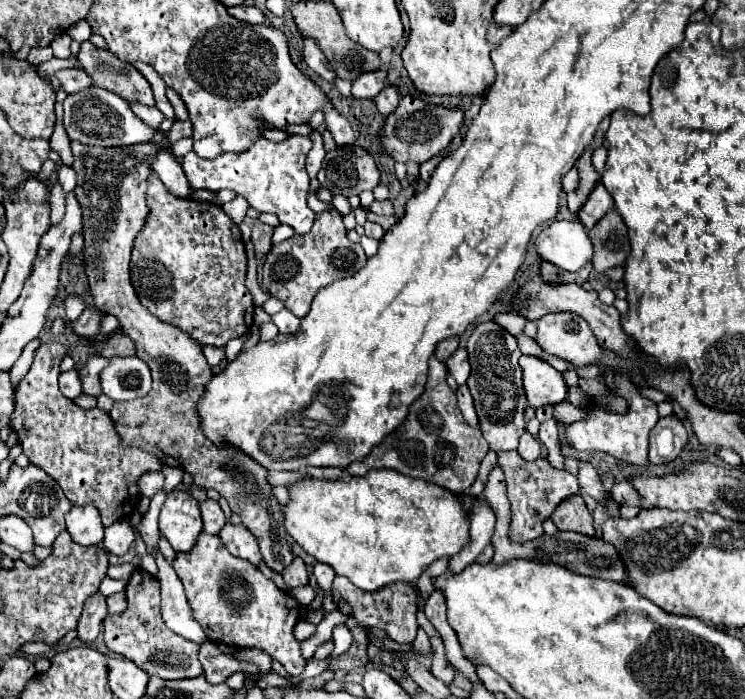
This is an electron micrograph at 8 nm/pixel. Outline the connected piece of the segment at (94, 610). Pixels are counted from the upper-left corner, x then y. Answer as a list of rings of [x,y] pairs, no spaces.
[[[93,594],[85,600],[85,608],[83,614],[77,622],[77,638],[85,644],[91,644],[99,632],[101,632],[101,624],[107,616],[107,606],[105,606],[105,596],[103,594]]]

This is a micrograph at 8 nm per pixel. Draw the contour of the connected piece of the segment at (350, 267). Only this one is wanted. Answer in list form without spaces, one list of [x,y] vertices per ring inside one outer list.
[[[323,212],[315,216],[315,224],[309,234],[305,236],[295,234],[289,240],[271,248],[263,266],[263,284],[271,292],[271,296],[283,300],[285,308],[289,308],[297,318],[303,318],[309,312],[311,300],[319,288],[339,278],[353,276],[365,266],[365,262],[367,256],[361,244],[353,244],[347,238],[341,214]]]

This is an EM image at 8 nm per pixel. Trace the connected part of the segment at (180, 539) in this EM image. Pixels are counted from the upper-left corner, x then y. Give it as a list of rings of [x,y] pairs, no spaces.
[[[171,490],[159,516],[159,530],[173,550],[189,552],[203,532],[199,502],[187,490]]]

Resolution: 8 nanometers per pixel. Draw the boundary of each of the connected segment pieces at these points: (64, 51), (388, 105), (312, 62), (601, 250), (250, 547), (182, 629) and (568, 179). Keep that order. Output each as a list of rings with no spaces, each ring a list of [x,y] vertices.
[[[66,32],[63,34],[59,34],[59,36],[55,37],[55,40],[51,42],[51,48],[53,48],[53,52],[55,52],[55,56],[59,56],[59,58],[69,58],[71,56],[71,36]]]
[[[387,86],[385,90],[381,90],[381,94],[375,98],[375,104],[381,112],[383,118],[387,118],[389,114],[393,114],[399,106],[399,96],[397,96],[397,90],[393,86]]]
[[[303,38],[303,60],[307,62],[307,66],[313,70],[313,72],[317,72],[323,80],[327,80],[327,82],[335,82],[335,78],[337,78],[337,74],[335,74],[335,70],[331,70],[331,66],[329,66],[329,60],[325,58],[325,54],[323,54],[323,50],[317,46],[317,42],[313,40],[313,38]]]
[[[617,210],[605,214],[605,218],[601,218],[601,224],[593,226],[589,234],[595,246],[595,254],[593,254],[595,272],[605,274],[607,270],[625,264],[631,252],[631,244],[627,238],[627,226]]]
[[[225,524],[219,538],[233,556],[251,562],[253,566],[261,562],[257,538],[253,538],[253,534],[245,528],[245,524]]]
[[[159,548],[153,550],[153,558],[159,566],[157,580],[161,584],[161,612],[163,612],[165,624],[175,634],[179,634],[187,640],[193,640],[197,644],[203,644],[207,640],[205,632],[193,618],[193,610],[189,608],[183,584],[177,578],[173,566],[167,562],[167,558],[161,554]]]
[[[577,166],[573,170],[569,170],[569,174],[565,174],[565,182],[563,182],[563,190],[565,192],[575,192],[579,188],[579,170]]]

